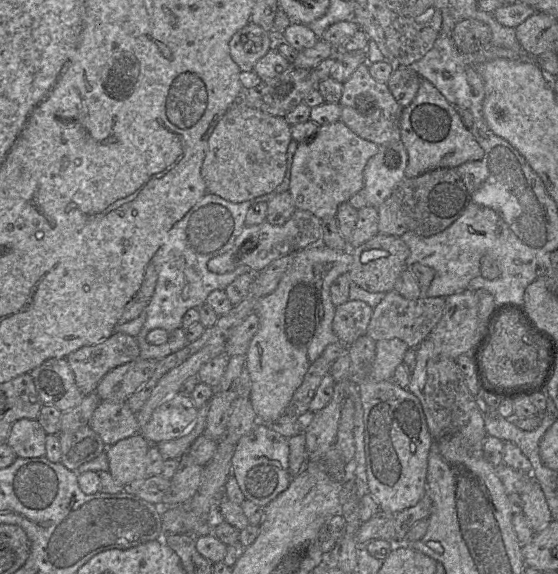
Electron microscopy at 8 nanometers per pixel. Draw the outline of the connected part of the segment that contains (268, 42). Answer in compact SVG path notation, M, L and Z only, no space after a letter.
M249 22L234 33L229 42L230 55L241 71L252 71L255 63L275 47L275 35Z

